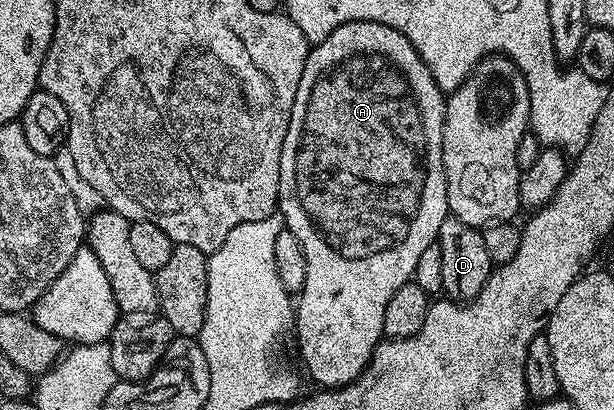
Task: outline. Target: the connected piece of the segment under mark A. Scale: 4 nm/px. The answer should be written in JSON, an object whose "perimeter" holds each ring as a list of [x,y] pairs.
{"perimeter":[[[345,22],[341,26],[337,26],[337,30],[333,30],[333,34],[329,34],[329,38],[325,38],[325,42],[314,45],[307,53],[305,70],[301,70],[301,82],[297,86],[297,98],[293,98],[293,110],[289,118],[289,130],[285,134],[285,142],[281,150],[281,162],[279,163],[279,206],[277,212],[283,218],[286,231],[292,232],[297,238],[297,242],[301,242],[301,250],[305,250],[305,286],[297,293],[297,307],[293,312],[293,332],[299,335],[299,356],[303,359],[303,364],[307,367],[308,374],[319,383],[316,385],[320,389],[344,388],[346,384],[352,384],[367,369],[367,365],[371,362],[373,350],[379,345],[380,340],[384,339],[383,323],[385,322],[385,306],[389,306],[389,298],[393,298],[393,294],[397,294],[397,290],[401,290],[401,286],[409,283],[417,270],[417,262],[420,260],[420,255],[424,253],[425,249],[431,243],[439,239],[441,222],[445,222],[445,218],[449,214],[447,206],[447,183],[445,182],[445,170],[443,169],[443,127],[445,126],[446,109],[445,94],[437,86],[437,82],[433,78],[429,66],[425,66],[425,62],[419,57],[417,50],[413,50],[413,42],[409,42],[409,38],[405,38],[405,34],[401,34],[389,26],[378,24],[377,22]]]}

